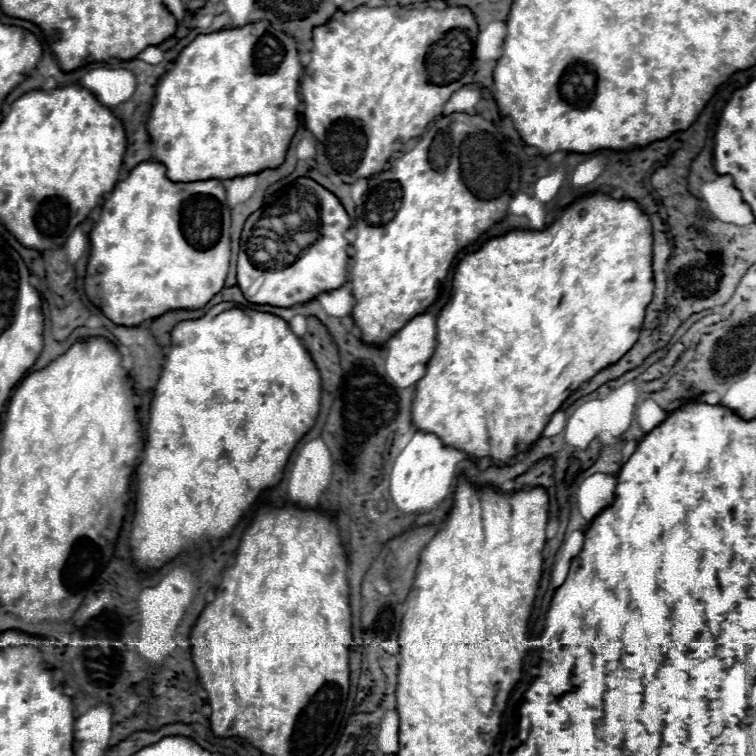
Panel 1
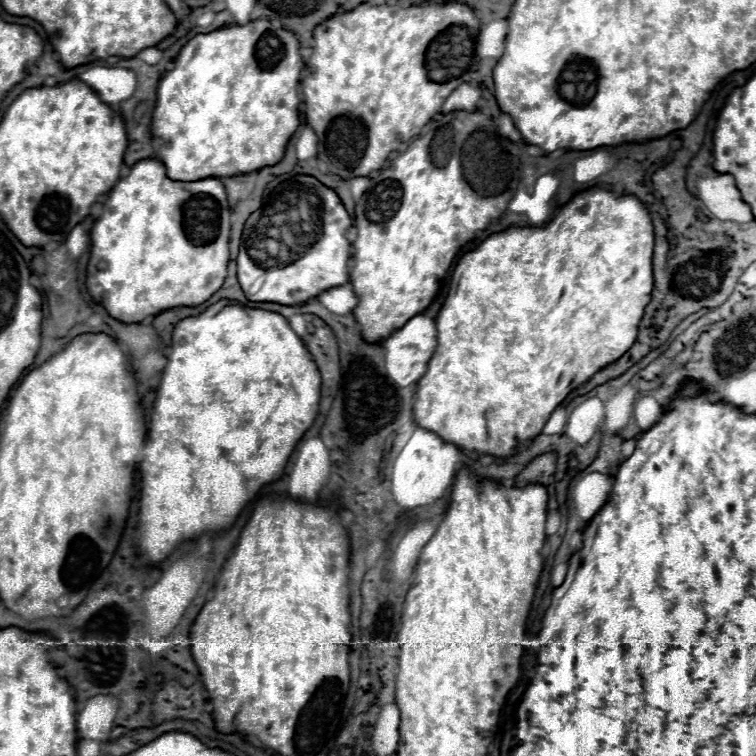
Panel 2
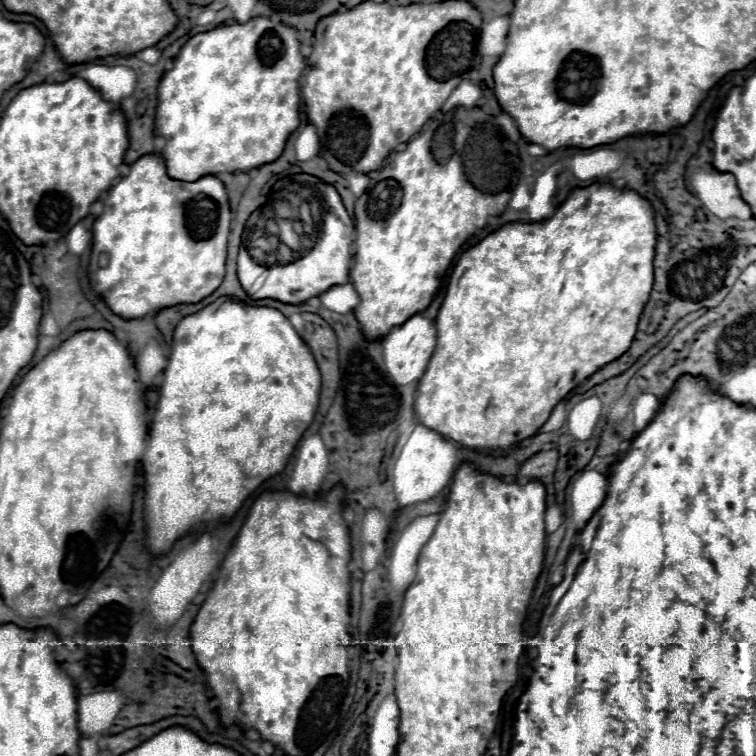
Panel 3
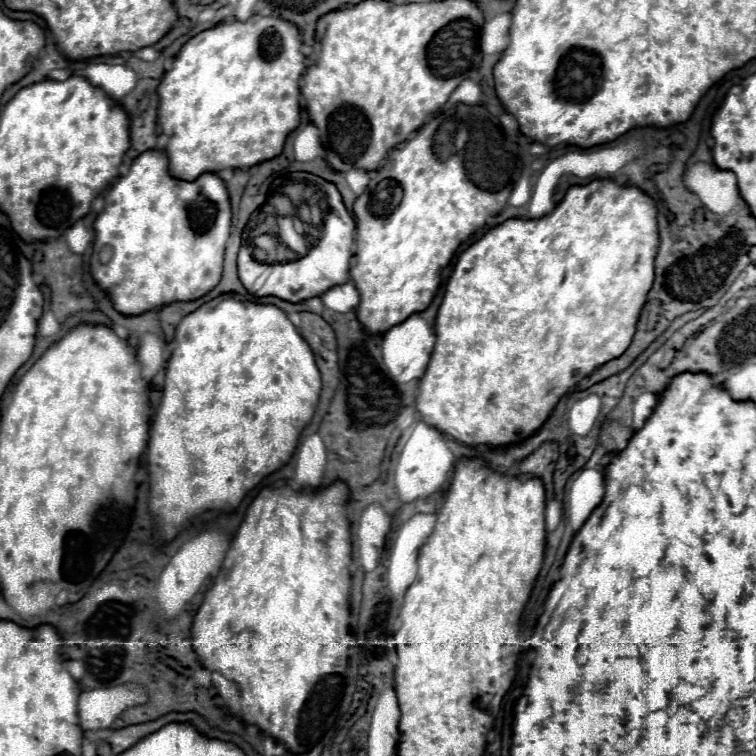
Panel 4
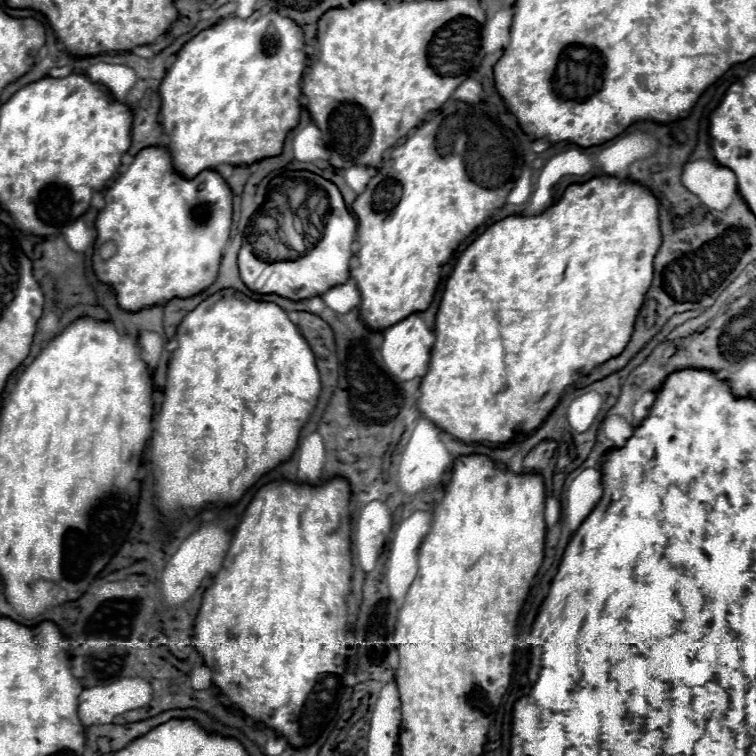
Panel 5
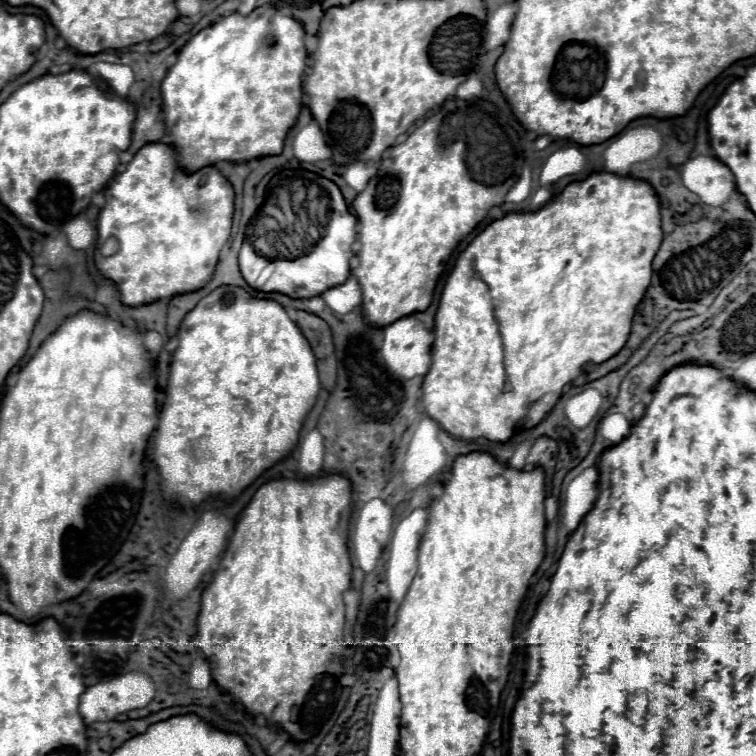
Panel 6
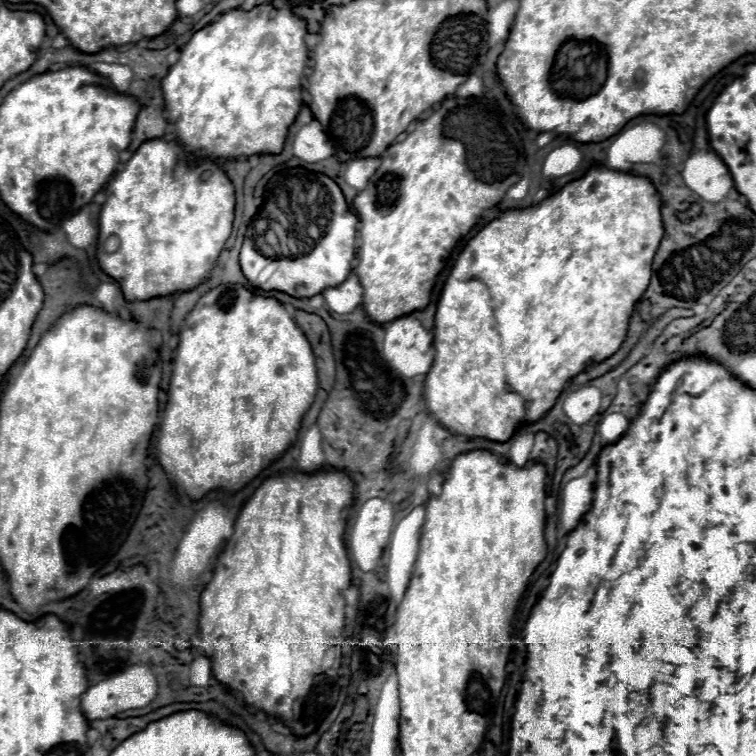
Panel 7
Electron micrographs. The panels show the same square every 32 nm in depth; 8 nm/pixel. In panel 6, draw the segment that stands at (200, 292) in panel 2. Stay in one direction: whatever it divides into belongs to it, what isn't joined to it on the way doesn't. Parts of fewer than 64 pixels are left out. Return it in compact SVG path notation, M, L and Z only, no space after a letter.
M168 144L142 146L132 162L120 172L104 190L106 204L96 220L96 246L100 248L108 238L118 240L118 252L104 258L100 250L94 254L94 262L102 278L112 280L120 292L124 306L142 306L156 300L182 296L206 286L216 270L220 250L230 238L232 214L234 214L234 190L230 182L214 166L206 166L188 176L176 166L176 152Z

